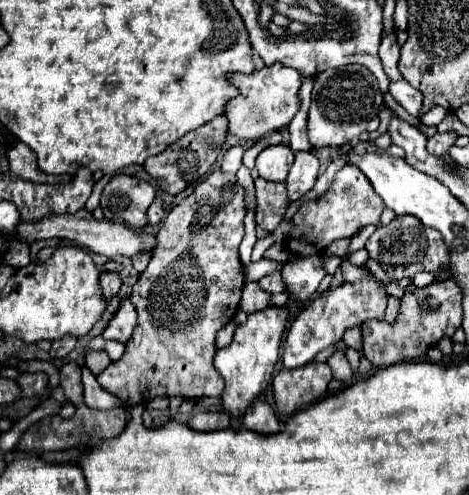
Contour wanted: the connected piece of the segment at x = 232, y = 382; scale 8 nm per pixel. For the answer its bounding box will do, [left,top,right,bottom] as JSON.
[214,307,288,431]

